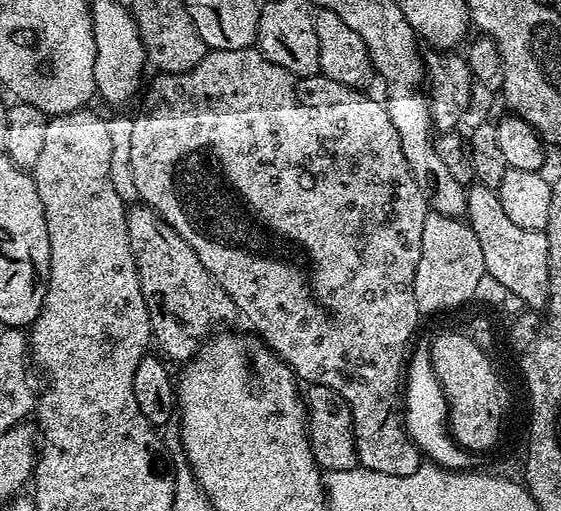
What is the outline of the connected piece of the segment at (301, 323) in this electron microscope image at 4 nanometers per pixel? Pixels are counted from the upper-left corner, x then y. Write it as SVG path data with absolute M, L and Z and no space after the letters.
M248 48L246 50L208 49L207 55L205 55L192 70L186 70L180 74L160 73L155 77L159 78L153 79L151 87L148 88L147 95L143 98L143 111L136 116L135 123L131 126L131 139L127 142L127 158L131 161L131 182L135 185L136 192L143 197L140 199L142 199L146 205L150 206L152 210L157 211L159 217L162 218L164 222L168 222L171 227L187 241L189 248L193 248L193 252L201 260L203 267L210 272L211 277L215 279L215 283L231 297L236 311L238 311L242 317L244 314L244 316L247 317L248 324L267 341L264 342L266 349L274 352L277 357L283 362L286 362L287 367L295 373L296 379L302 380L304 383L312 386L328 386L329 388L333 388L333 392L337 392L347 401L351 409L351 415L353 416L355 447L357 448L357 456L359 457L359 466L364 470L385 472L388 478L411 478L413 472L417 472L421 468L421 462L419 462L419 460L421 461L421 453L418 447L415 446L415 442L407 434L407 428L404 422L404 407L401 405L401 387L405 382L405 363L409 358L409 347L416 337L415 325L421 321L421 315L417 308L417 300L413 292L413 284L415 283L417 260L421 260L421 231L425 228L425 220L429 213L429 203L427 197L421 192L417 180L413 180L413 176L409 172L409 164L401 152L401 140L397 136L397 128L393 128L393 120L389 120L389 112L387 111L386 105L384 105L380 99L378 102L377 99L370 98L369 95L363 94L367 92L364 92L362 89L354 86L346 86L345 84L337 84L333 80L322 76L298 78L295 74L285 72L285 68L281 68L277 64L273 64L269 61L258 48Z

